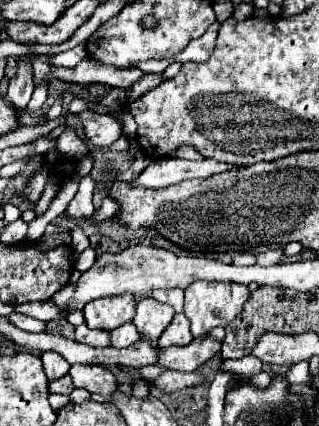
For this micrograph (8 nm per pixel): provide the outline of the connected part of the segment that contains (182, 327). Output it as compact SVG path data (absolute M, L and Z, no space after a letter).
M175 314L173 322L159 336L157 344L159 344L159 348L167 348L167 346L187 346L191 340L193 340L193 336L189 332L189 320L187 320L187 316L185 314Z

